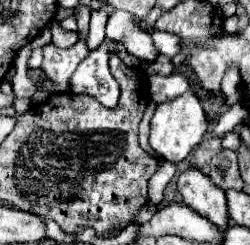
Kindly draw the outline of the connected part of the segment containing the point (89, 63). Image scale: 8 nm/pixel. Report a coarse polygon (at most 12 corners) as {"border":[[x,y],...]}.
{"border":[[104,39],[74,71],[72,93],[86,93],[104,107],[118,103],[118,83],[108,55],[134,59],[120,43]]}

